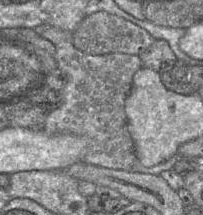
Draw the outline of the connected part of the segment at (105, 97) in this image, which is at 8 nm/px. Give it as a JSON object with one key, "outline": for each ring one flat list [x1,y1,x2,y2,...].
{"outline":[[41,24,34,28,36,33,51,41,55,46,57,66,67,75,67,83,62,90,62,105,49,112,43,130,50,135,73,134,87,140,83,162,99,167,131,171,137,161,135,146,128,130,125,101,128,97,134,74,143,67,139,55,110,53,91,55,77,49,73,44,73,32]]}

